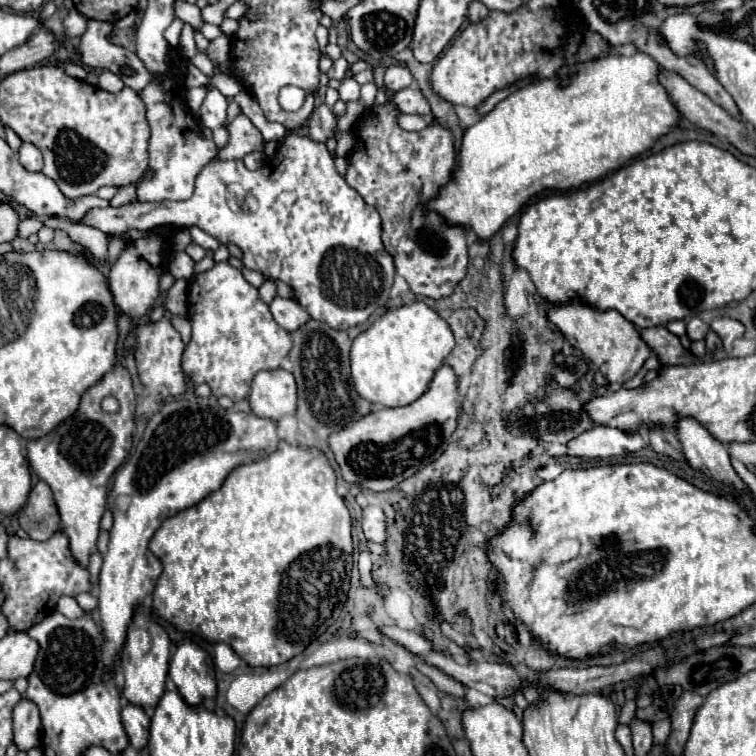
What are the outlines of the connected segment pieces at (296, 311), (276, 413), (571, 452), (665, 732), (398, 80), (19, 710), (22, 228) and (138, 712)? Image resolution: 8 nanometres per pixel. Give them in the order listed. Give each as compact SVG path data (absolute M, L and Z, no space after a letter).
M274 297L270 303L270 311L278 325L282 325L286 331L296 331L300 325L308 321L308 313L296 303L296 299L284 299Z
M284 369L262 371L254 375L248 395L250 409L256 417L280 419L296 411L294 375Z
M600 427L588 429L574 437L574 441L566 443L568 457L588 457L588 459L606 459L606 457L622 457L626 453L634 453L644 447L640 433L622 433L620 429Z
M670 718L663 719L660 723L653 724L653 742L663 744L667 741L671 730Z
M396 65L396 67L390 67L386 69L384 73L384 83L386 83L386 89L390 93L396 93L404 87L412 87L414 85L414 77L410 73L408 67L402 67L402 65Z
M22 699L14 707L14 743L18 751L30 751L32 747L38 747L42 739L42 727L40 727L40 715L32 701Z
M24 219L18 225L18 237L28 237L32 233L38 233L40 227L42 227L42 221L38 221L38 219Z
M124 705L122 707L122 725L126 729L128 741L134 749L142 749L148 745L150 739L150 717L146 715L146 711L138 705Z

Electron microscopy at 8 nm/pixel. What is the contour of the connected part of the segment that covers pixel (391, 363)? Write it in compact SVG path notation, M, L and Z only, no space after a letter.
M416 301L384 313L362 331L350 349L354 389L360 397L382 407L402 407L416 401L428 387L436 369L454 349L448 323L426 303Z

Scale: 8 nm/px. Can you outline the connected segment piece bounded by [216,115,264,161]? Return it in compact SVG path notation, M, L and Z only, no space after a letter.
M238 115L228 125L228 143L218 149L216 159L218 161L232 161L232 159L244 159L252 151L262 151L264 139L262 133L250 123L248 117Z

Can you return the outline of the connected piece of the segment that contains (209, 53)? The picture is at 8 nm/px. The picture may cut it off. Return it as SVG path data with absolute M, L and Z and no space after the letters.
M220 35L218 39L210 41L208 49L206 49L206 57L212 61L214 67L220 67L224 63L230 61L230 53L232 53L232 43L226 35Z

